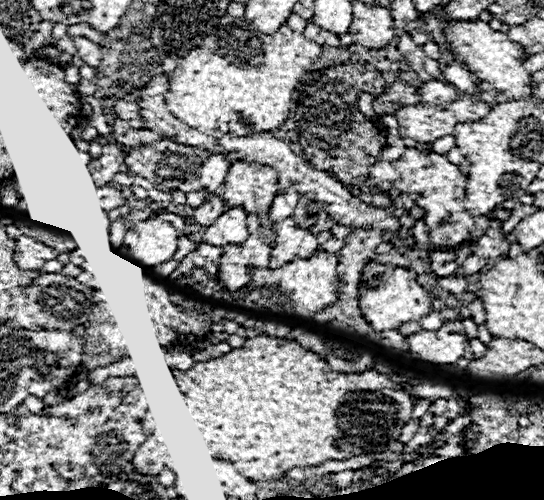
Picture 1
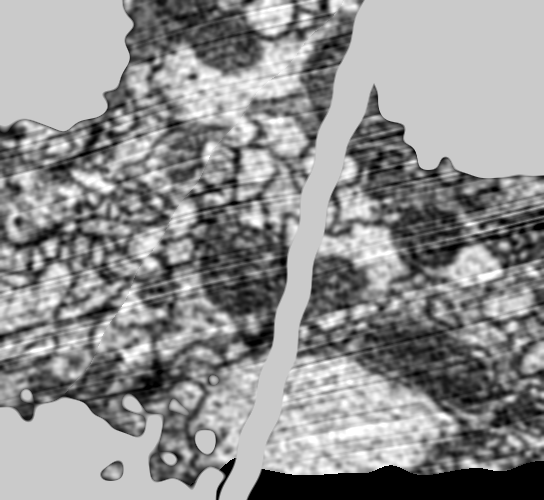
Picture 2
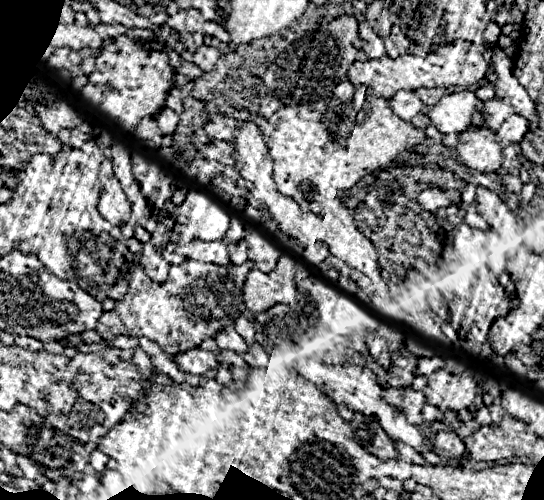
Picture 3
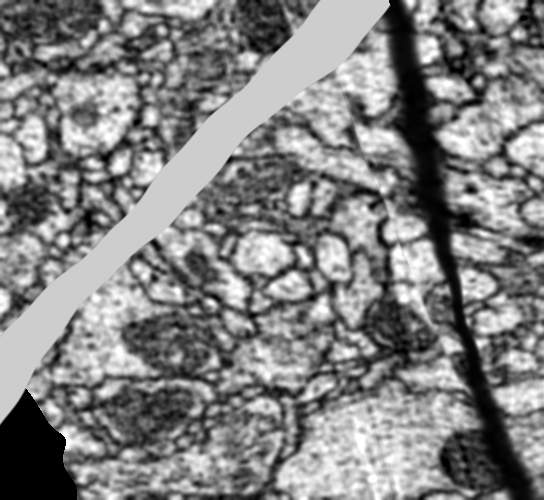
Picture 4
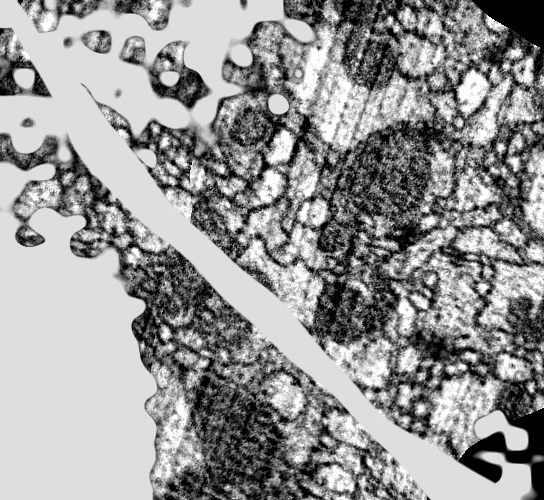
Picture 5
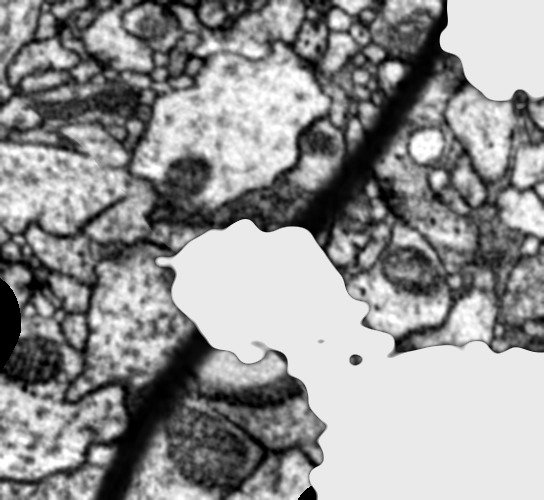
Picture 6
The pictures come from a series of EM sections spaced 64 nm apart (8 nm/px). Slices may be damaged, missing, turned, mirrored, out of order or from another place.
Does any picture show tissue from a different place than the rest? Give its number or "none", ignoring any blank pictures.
6

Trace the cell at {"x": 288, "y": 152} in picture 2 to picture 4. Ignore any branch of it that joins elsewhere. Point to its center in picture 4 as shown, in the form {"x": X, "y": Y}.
{"x": 358, "y": 218}

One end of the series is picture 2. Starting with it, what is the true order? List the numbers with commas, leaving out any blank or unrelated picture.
2, 5, 1, 3, 4

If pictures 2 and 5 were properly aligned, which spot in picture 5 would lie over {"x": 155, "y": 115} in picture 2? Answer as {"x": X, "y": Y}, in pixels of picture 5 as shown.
{"x": 266, "y": 65}

